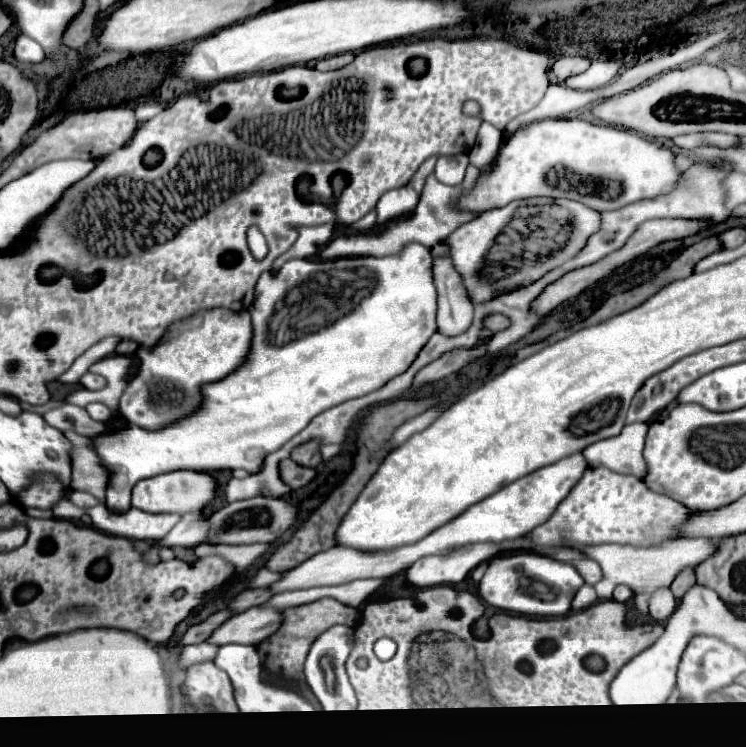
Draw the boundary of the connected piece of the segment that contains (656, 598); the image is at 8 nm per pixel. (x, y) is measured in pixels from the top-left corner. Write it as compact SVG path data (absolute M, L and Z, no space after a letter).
M668 588L656 590L656 594L649 600L649 616L654 622L666 622L668 616L676 610L676 598Z

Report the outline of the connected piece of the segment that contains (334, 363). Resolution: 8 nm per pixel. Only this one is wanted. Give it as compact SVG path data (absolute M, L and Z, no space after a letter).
M412 242L398 256L364 258L364 264L368 264L368 268L380 270L376 270L376 286L366 298L362 298L352 314L342 316L340 320L336 320L336 324L320 328L318 332L284 346L270 346L266 340L266 330L270 316L274 314L276 300L284 300L284 296L288 294L288 286L292 286L290 274L286 272L286 266L282 272L264 272L256 284L254 302L248 308L254 328L248 360L244 360L244 364L240 364L240 368L236 368L236 372L230 372L224 380L204 384L200 388L202 402L196 412L190 412L188 416L184 416L184 420L176 420L176 424L168 424L168 428L160 428L156 432L148 432L136 424L128 424L122 430L94 438L92 448L100 456L102 464L106 464L110 470L106 486L106 506L112 512L126 512L130 508L130 492L138 480L182 468L204 472L244 468L254 474L260 470L266 454L284 446L294 434L304 430L314 416L346 400L360 398L384 386L388 380L392 380L392 376L402 374L436 330L436 288L432 282L430 252L422 244Z

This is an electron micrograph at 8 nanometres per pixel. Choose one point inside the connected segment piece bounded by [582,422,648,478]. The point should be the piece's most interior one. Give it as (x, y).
(623, 453)

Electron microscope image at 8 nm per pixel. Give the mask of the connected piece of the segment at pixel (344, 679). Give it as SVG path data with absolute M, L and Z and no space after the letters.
M336 624L332 628L328 628L324 634L320 634L316 638L316 642L310 648L310 654L306 658L306 682L310 686L310 690L314 692L314 696L318 698L318 702L322 704L324 712L328 714L338 714L338 712L356 712L356 696L354 696L354 688L348 682L348 674L344 670L344 662L350 656L354 644L354 628L344 626L344 624Z

